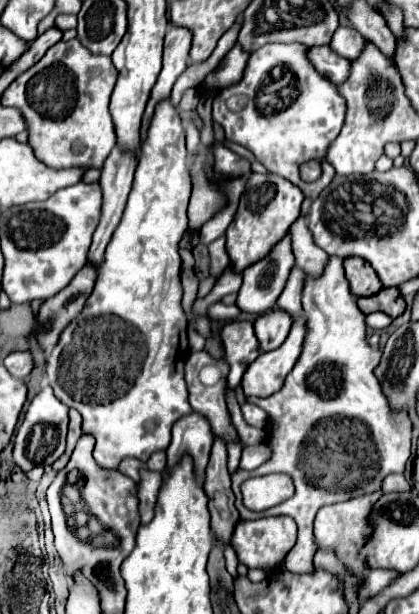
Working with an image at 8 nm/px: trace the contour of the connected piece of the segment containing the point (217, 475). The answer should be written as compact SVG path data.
M214 437L210 463L206 469L206 479L202 483L206 495L208 495L208 507L212 515L212 531L218 539L222 539L226 545L230 541L232 529L238 523L240 515L234 507L234 493L230 489L230 473L228 473L228 453L226 453L226 441L222 437Z

